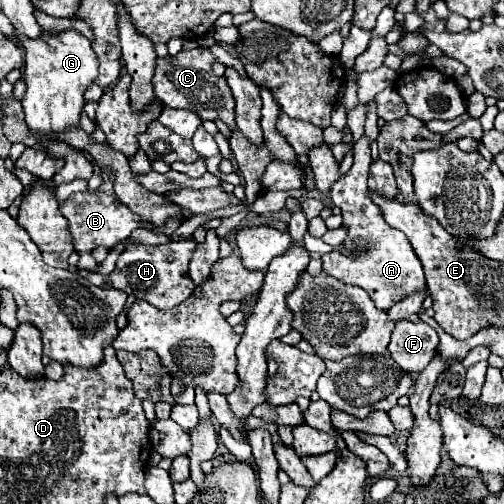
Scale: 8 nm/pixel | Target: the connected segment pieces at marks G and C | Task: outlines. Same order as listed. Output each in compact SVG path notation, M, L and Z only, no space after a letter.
M14 30L14 34L20 38L20 44L26 50L24 52L26 92L22 98L26 124L30 126L30 130L38 132L38 142L48 154L54 154L56 158L62 158L66 162L64 168L52 178L54 184L58 186L64 182L72 182L76 178L92 178L94 166L76 148L48 138L50 132L58 132L76 126L80 122L80 112L86 102L84 90L98 76L98 60L92 50L92 42L78 30L62 30L62 32L42 30L42 34L36 40L20 34L18 30Z
M194 48L194 50L182 50L178 56L166 56L156 60L156 72L152 78L154 96L162 100L170 108L182 108L194 110L202 120L216 120L220 118L230 130L236 130L234 122L234 98L230 94L230 88L226 86L226 78L216 78L212 74L214 56L210 48Z

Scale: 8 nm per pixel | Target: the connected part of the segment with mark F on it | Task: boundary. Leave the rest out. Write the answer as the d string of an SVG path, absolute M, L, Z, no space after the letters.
M400 320L396 322L396 328L392 332L390 340L390 354L402 370L408 374L418 374L422 366L428 366L430 358L434 358L438 348L438 334L434 328L430 328L424 322L408 322Z

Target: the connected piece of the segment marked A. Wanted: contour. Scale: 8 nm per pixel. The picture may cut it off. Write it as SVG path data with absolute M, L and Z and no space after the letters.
M362 136L354 144L352 152L354 152L352 168L350 168L350 172L346 176L342 176L332 186L330 196L332 196L334 206L338 206L342 210L344 226L348 230L348 238L344 240L344 246L354 250L350 246L350 238L366 238L370 242L370 250L368 250L368 254L358 254L356 258L342 256L340 252L324 254L322 256L324 266L322 268L330 276L334 276L334 278L338 278L338 280L342 280L346 284L356 284L356 286L364 288L378 308L388 310L390 306L400 302L406 294L412 294L414 290L426 288L424 270L422 270L422 264L420 264L418 256L414 254L408 238L400 230L388 226L386 220L380 214L380 210L376 206L372 206L370 198L366 198L366 190L368 190L366 178L368 178L368 168L370 168L370 162L372 162L370 140L366 136Z

